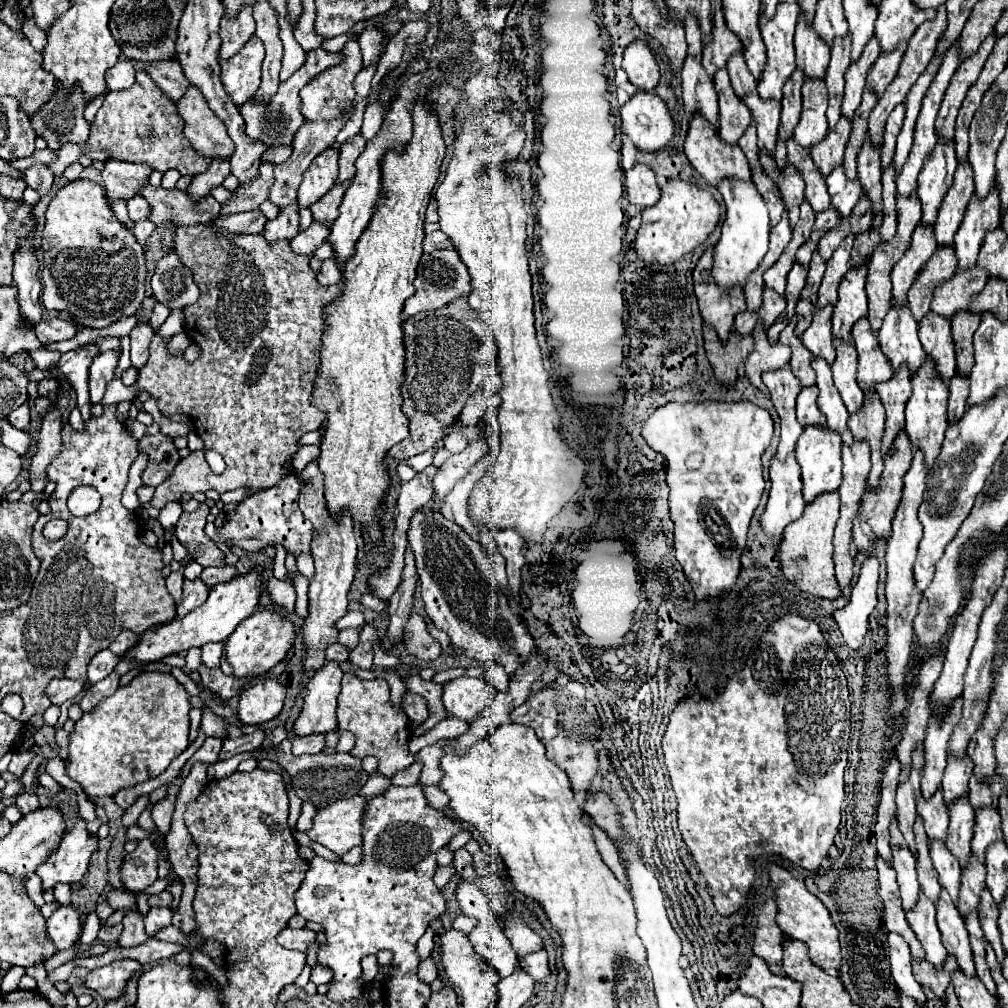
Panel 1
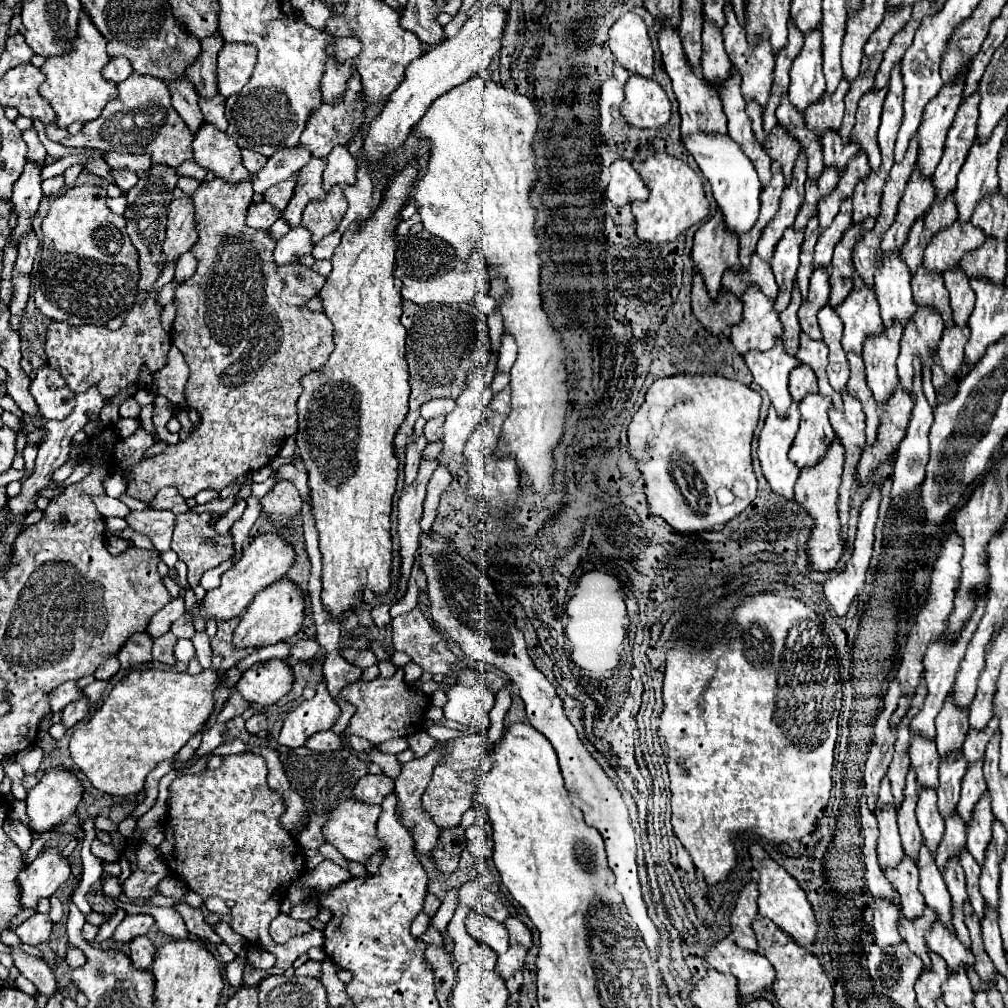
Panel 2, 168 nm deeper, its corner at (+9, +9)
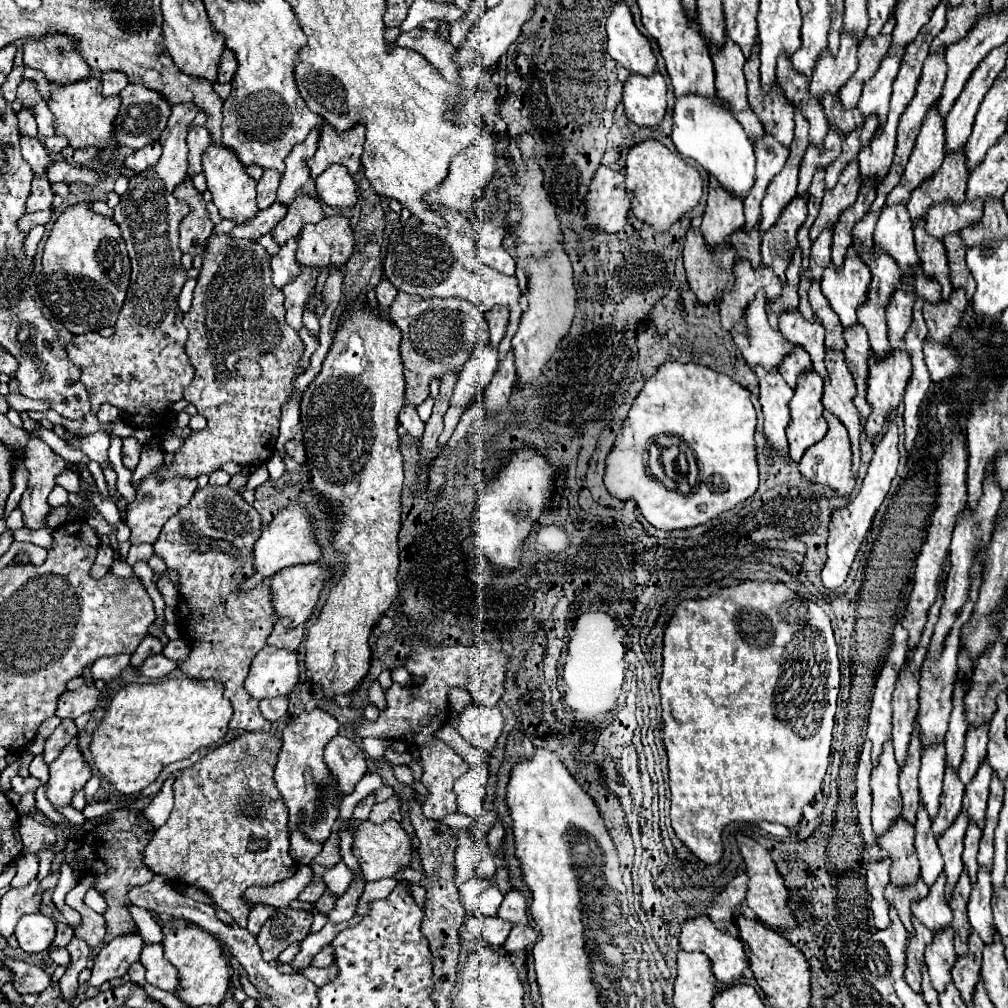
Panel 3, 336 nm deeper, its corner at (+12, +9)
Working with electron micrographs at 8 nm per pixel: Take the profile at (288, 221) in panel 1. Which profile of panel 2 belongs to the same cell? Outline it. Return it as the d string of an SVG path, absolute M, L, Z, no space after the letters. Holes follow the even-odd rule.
M293 175L293 177L287 179L287 181L281 181L281 183L273 185L273 187L269 187L269 189L265 191L263 199L269 201L279 213L283 213L285 207L287 207L287 203L289 203L289 199L291 199L291 195L293 195L295 179L297 179L297 175Z

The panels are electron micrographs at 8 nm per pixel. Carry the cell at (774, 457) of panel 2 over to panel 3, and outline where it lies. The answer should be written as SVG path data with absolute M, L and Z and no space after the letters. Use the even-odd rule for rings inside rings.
M756 365L754 373L758 377L758 387L760 387L758 397L764 413L764 433L776 449L782 449L786 453L788 451L786 427L790 419L788 399L792 397L794 389L782 379L778 369L764 369Z

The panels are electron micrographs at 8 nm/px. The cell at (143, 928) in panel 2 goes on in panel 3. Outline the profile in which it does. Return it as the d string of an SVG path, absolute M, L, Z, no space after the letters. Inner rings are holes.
M126 935L116 937L108 945L100 949L100 953L94 957L92 965L92 987L102 987L106 981L114 977L124 977L132 963L140 961L140 949L144 947L140 935Z

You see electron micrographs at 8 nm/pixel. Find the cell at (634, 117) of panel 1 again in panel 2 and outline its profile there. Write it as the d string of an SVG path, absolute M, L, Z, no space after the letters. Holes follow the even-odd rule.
M639 75L629 77L625 83L625 101L621 115L629 125L639 129L657 129L669 121L671 103L655 79Z

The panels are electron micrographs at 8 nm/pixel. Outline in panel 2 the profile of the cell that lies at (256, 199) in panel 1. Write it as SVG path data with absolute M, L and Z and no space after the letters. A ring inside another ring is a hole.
M215 177L213 181L201 181L199 189L191 195L193 199L193 207L195 207L195 229L199 233L199 241L191 247L191 255L199 261L197 271L191 279L187 279L183 285L179 285L175 289L175 305L177 305L177 317L173 321L173 343L175 347L183 353L187 365L189 365L189 379L185 385L185 401L189 407L197 409L201 421L189 434L189 436L177 443L177 445L169 445L159 455L153 455L149 459L145 459L145 463L139 463L139 467L131 467L133 471L133 481L127 485L127 493L135 499L141 501L151 501L159 489L163 487L175 487L179 489L179 493L183 497L193 497L195 493L203 491L203 489L213 489L213 491L221 491L225 489L235 477L241 475L249 475L265 465L269 465L281 451L283 441L291 435L295 435L297 431L297 399L301 395L301 387L299 387L299 379L315 369L319 369L325 361L327 355L331 355L331 321L323 315L323 313L313 313L307 303L309 299L313 299L317 295L317 291L325 285L325 279L315 273L311 267L305 267L301 263L289 263L289 265L277 265L273 259L273 249L275 249L275 239L271 237L269 231L255 231L251 227L245 225L245 209L249 207L251 199L253 199L253 181L237 181L237 183L229 183L221 177Z

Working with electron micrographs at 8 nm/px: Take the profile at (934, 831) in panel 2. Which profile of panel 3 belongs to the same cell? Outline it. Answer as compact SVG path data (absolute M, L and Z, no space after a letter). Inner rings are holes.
M944 741L932 743L922 751L922 767L920 767L920 801L926 805L930 817L938 813L940 793L942 793L942 777L946 769L946 749Z

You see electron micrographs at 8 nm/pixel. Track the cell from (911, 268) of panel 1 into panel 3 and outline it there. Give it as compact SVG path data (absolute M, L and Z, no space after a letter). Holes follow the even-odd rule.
M936 103L928 109L920 133L916 137L916 145L912 149L912 155L908 159L908 165L904 167L904 173L900 177L900 183L892 189L886 203L900 203L908 201L908 195L916 185L920 185L932 171L940 169L940 163L944 159L944 117L936 109Z

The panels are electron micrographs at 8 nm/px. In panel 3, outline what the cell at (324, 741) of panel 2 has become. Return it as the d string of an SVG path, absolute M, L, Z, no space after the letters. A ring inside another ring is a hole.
M336 735L332 743L328 743L328 747L324 749L324 761L328 763L330 771L338 777L344 795L354 793L356 783L368 771L364 751L352 739L342 735Z

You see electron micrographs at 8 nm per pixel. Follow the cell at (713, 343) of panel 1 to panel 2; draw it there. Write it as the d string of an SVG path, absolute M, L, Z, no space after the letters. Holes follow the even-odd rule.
M699 275L693 277L691 307L693 307L693 315L699 319L699 323L703 323L705 331L713 335L723 335L725 331L729 331L729 327L739 325L743 319L741 301L737 301L735 295L725 291L721 291L719 299L711 301Z

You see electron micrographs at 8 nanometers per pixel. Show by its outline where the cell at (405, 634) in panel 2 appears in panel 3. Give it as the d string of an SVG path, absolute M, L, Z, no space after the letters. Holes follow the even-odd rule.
M414 637L412 647L414 655L408 659L406 669L412 675L422 677L424 683L410 687L400 687L398 683L392 683L392 687L386 691L386 711L380 713L376 723L364 719L358 733L360 737L384 735L388 739L400 739L422 749L422 759L418 761L418 765L422 765L424 769L422 785L430 791L430 795L426 797L426 805L422 805L422 813L428 819L438 821L448 813L456 813L456 795L452 791L452 785L468 771L468 763L450 745L436 737L440 727L449 719L448 693L458 685L458 667L450 667L450 647L428 647L422 637Z

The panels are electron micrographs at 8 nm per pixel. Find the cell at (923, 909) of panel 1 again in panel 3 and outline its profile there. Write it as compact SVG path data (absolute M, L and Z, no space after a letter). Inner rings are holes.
M898 815L890 829L880 835L878 843L884 851L888 851L892 859L890 881L898 887L914 883L920 873L920 863L916 859L914 847L914 825L910 825L902 815Z

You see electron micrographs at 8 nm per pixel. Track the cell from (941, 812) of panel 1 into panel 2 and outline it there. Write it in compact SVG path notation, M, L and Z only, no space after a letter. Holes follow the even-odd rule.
M911 733L909 743L909 757L911 757L911 769L917 775L917 783L923 789L937 789L937 767L939 767L939 755L935 749L935 743L927 743L927 739L919 739L919 735Z

